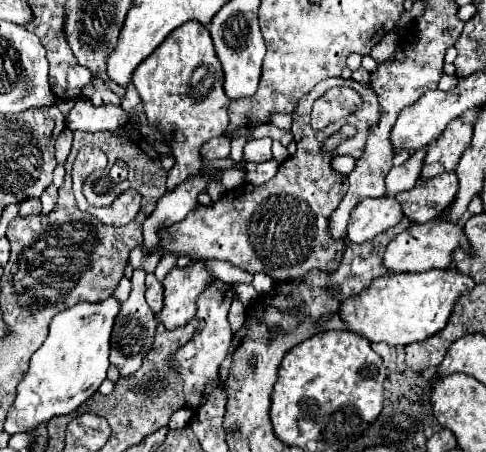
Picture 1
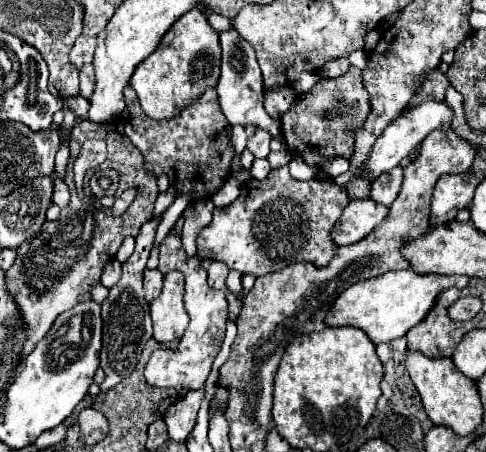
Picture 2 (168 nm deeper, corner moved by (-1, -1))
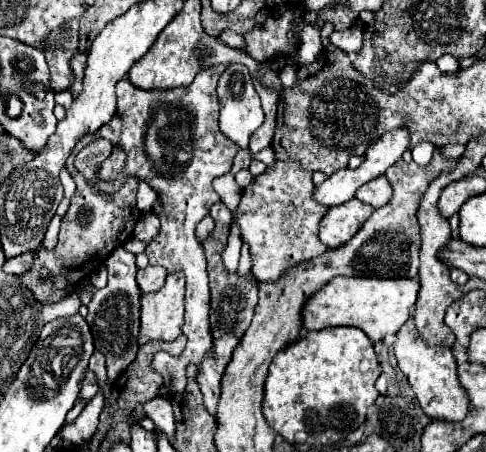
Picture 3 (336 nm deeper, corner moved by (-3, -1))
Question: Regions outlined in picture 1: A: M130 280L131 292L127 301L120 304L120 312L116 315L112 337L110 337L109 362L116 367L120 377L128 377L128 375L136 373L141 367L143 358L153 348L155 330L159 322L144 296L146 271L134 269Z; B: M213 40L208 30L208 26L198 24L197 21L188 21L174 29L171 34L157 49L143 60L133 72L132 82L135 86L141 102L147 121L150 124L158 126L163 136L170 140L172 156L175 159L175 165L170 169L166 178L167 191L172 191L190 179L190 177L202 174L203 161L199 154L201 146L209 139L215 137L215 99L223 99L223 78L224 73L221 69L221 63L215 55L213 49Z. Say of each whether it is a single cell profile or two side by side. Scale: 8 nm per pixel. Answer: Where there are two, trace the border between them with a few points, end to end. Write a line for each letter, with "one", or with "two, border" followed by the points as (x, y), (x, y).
A: one
B: one

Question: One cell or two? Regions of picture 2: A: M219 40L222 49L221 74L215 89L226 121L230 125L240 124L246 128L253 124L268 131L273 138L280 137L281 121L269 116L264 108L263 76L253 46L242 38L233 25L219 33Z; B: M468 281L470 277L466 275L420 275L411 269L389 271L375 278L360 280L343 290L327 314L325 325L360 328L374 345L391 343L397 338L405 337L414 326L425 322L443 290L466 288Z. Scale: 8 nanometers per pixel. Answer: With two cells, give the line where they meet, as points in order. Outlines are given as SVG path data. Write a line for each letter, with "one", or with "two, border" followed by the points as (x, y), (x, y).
A: one
B: one

